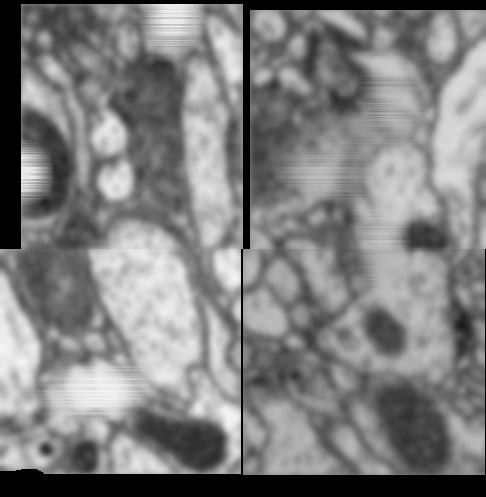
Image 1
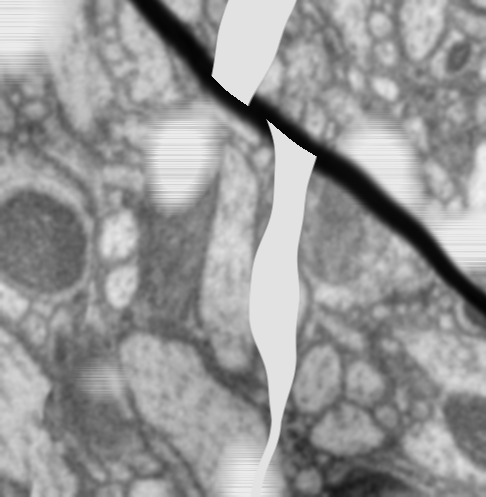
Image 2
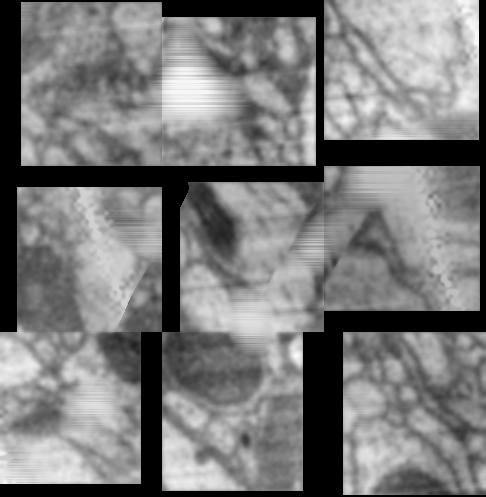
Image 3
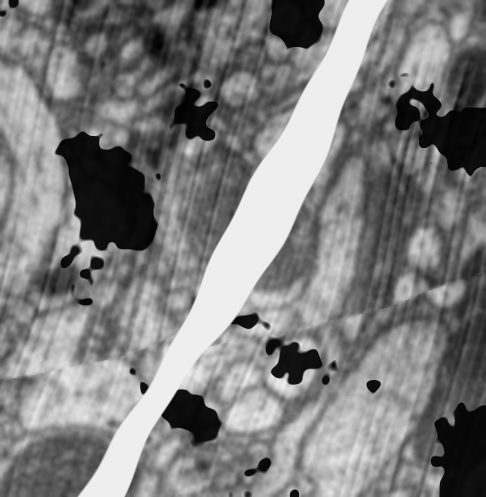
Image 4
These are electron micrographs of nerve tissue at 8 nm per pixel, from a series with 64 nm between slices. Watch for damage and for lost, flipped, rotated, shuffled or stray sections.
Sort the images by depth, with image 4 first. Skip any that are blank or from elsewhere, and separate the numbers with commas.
4, 1, 3, 2

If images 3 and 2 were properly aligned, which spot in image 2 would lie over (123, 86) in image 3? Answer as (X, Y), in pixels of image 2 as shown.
(432, 306)

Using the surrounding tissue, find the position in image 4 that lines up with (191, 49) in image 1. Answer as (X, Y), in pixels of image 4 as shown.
(361, 153)

